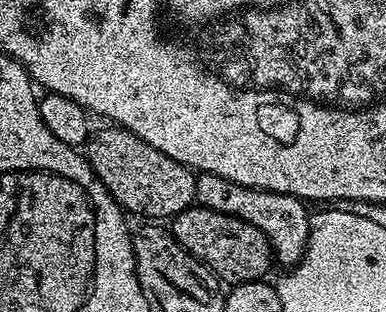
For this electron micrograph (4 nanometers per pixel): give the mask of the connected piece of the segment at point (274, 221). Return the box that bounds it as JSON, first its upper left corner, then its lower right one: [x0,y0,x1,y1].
[195,173,312,269]

